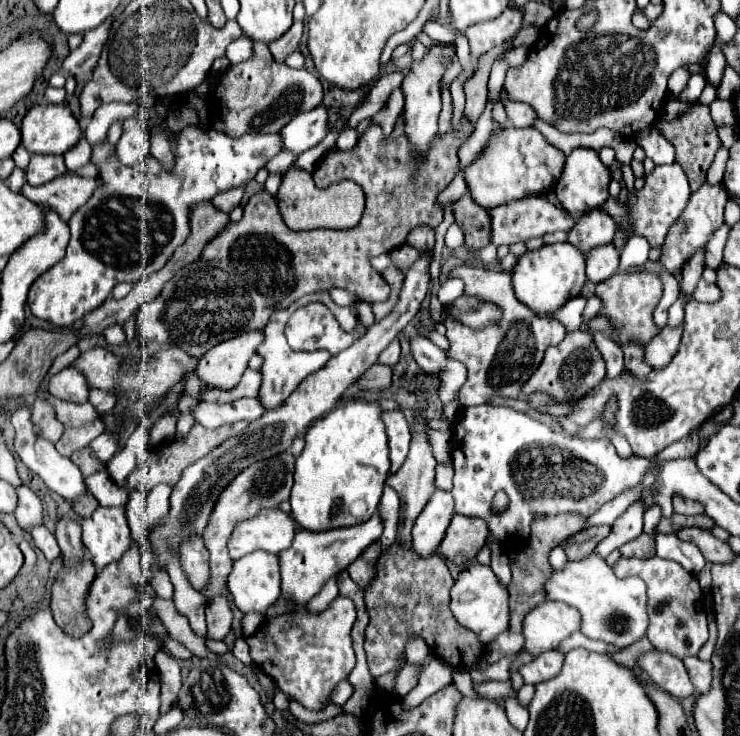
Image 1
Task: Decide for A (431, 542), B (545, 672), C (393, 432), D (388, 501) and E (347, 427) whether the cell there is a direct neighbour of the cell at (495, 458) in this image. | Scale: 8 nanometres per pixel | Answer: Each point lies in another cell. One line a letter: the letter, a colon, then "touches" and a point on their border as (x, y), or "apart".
A: touches (453, 502)
B: apart
C: apart
D: apart
E: apart

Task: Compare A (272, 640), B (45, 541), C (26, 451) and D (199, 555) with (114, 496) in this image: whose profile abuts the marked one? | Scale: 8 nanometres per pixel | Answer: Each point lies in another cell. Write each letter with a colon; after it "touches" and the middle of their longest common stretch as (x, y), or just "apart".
A: apart
B: apart
C: touches (84, 482)
D: apart

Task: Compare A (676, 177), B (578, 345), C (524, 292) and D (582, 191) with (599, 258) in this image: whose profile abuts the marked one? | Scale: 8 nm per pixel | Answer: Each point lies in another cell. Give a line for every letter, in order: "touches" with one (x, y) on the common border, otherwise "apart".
A: touches (615, 248)
B: apart
C: touches (584, 267)
D: apart

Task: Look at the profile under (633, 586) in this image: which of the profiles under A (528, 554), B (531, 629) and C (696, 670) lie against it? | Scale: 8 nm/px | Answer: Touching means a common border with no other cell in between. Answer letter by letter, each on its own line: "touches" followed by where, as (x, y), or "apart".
A: touches (544, 584)
B: touches (569, 606)
C: apart

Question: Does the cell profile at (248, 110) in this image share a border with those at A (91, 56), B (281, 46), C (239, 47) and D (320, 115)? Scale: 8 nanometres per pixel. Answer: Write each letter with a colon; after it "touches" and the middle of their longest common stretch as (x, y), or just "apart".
A: apart
B: touches (273, 57)
C: touches (247, 59)
D: touches (296, 114)

